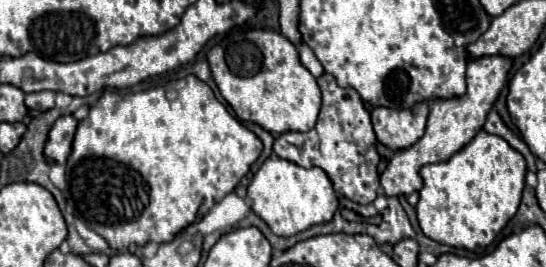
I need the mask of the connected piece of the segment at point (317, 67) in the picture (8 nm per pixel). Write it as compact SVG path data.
M306 44L298 46L298 52L300 52L300 60L302 60L302 64L312 72L312 76L314 76L314 78L320 78L320 76L324 74L324 68L322 68L322 64L318 62L318 58L314 56L314 52L312 52Z

